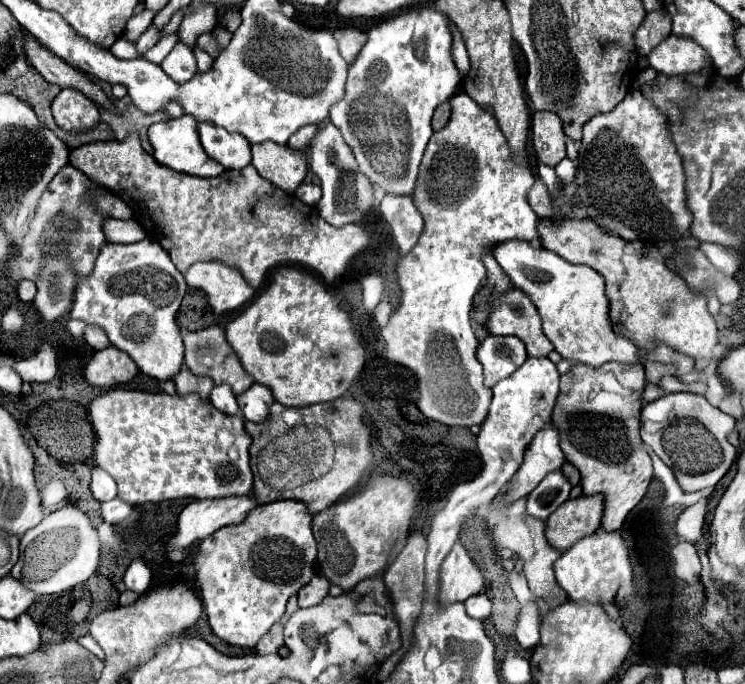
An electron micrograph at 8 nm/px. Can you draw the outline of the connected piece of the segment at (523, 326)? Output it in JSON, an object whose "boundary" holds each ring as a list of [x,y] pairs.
{"boundary":[[[519,288],[495,300],[489,316],[489,332],[521,338],[529,356],[547,356],[553,350],[553,344],[541,330],[541,318],[535,304]]]}

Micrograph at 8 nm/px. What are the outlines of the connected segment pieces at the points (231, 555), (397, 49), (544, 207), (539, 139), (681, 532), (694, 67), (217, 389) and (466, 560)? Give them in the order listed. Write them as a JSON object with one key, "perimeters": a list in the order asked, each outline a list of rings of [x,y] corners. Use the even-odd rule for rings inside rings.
{"perimeters":[[[[279,500],[257,506],[241,524],[225,526],[199,544],[199,552],[195,556],[197,586],[209,626],[221,640],[233,646],[253,648],[285,614],[287,600],[309,584],[315,576],[317,562],[317,542],[311,532],[311,522],[313,514],[303,502]]],[[[417,4],[385,18],[367,30],[367,42],[357,54],[355,62],[349,66],[347,92],[343,100],[331,108],[331,122],[341,130],[345,142],[351,146],[359,170],[371,180],[371,184],[383,188],[387,194],[413,196],[419,164],[433,134],[433,112],[443,100],[455,94],[461,80],[459,70],[451,58],[451,42],[453,36],[449,18],[427,4]]],[[[538,175],[535,176],[535,182],[527,193],[527,200],[529,200],[529,204],[531,204],[531,208],[537,216],[541,216],[541,218],[551,218],[553,216],[551,196],[549,196],[547,187]]],[[[533,112],[531,140],[539,162],[547,166],[557,166],[565,158],[563,122],[555,112]]],[[[705,490],[705,496],[685,508],[679,518],[677,518],[677,536],[685,542],[691,542],[691,544],[697,544],[701,538],[703,538],[703,530],[705,530],[705,514],[707,514],[707,500],[709,500],[709,490]]],[[[667,36],[649,56],[647,56],[649,64],[659,72],[659,74],[699,74],[703,70],[715,68],[713,60],[707,56],[707,50],[699,48],[699,44],[695,44],[695,40],[687,40],[687,36]]],[[[215,384],[211,394],[209,394],[209,400],[211,404],[225,412],[225,414],[237,414],[239,412],[239,406],[237,406],[237,400],[235,400],[235,394],[233,390],[229,388],[229,384]]],[[[457,542],[441,564],[439,600],[443,604],[465,602],[469,596],[479,594],[483,588],[485,588],[485,582],[477,564],[471,560],[463,544]]]]}

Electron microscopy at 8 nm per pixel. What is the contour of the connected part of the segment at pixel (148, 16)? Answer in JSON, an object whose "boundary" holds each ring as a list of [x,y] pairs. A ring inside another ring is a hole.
{"boundary":[[[143,10],[141,14],[135,14],[135,16],[131,16],[131,20],[127,22],[127,28],[125,28],[125,38],[127,40],[131,40],[131,42],[135,42],[149,26],[151,26],[151,22],[153,22],[153,16],[155,16],[157,12],[151,12],[151,10]]]}

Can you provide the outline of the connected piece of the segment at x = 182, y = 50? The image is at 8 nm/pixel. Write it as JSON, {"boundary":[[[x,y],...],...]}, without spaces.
{"boundary":[[[177,42],[175,48],[169,52],[169,56],[161,62],[161,68],[167,76],[175,80],[177,84],[187,82],[193,78],[193,74],[197,72],[197,62],[195,62],[195,54],[189,46],[185,46],[183,42]]]}

